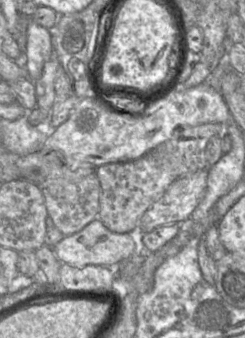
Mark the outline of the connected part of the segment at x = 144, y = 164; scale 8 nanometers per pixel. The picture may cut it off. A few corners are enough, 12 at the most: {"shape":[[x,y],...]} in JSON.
{"shape":[[167,154],[96,167],[98,219],[138,228],[179,178]]}

